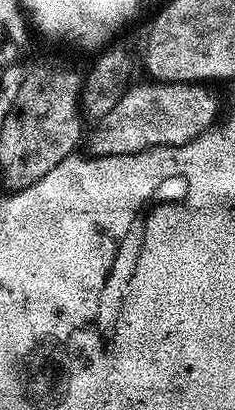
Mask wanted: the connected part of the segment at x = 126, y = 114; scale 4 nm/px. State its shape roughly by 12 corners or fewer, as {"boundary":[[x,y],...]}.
{"boundary":[[199,83],[132,84],[86,138],[112,157],[184,145],[216,124]]}

